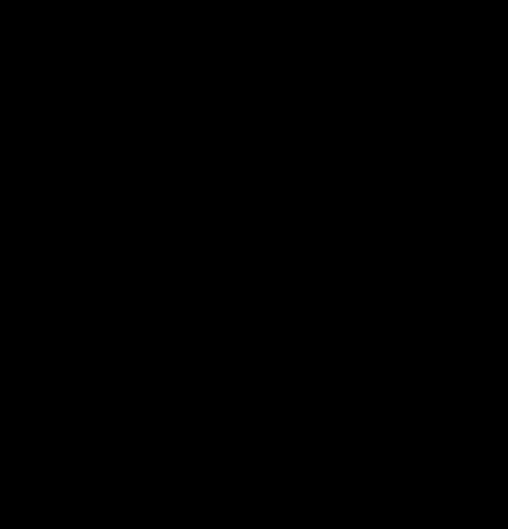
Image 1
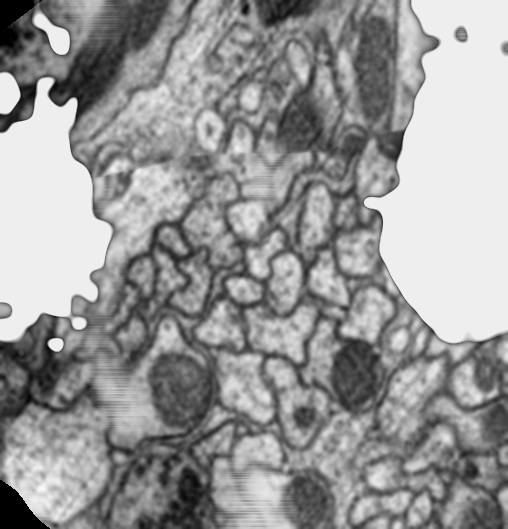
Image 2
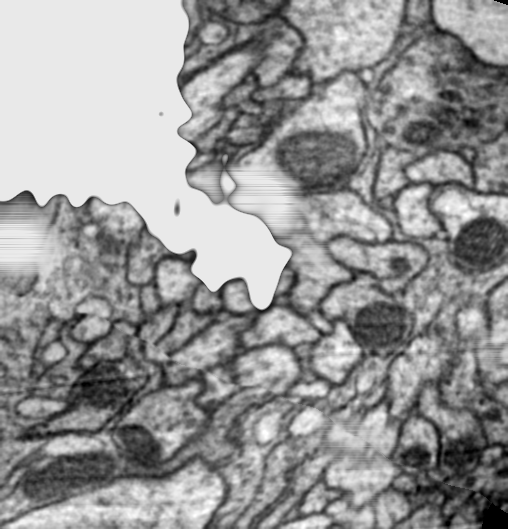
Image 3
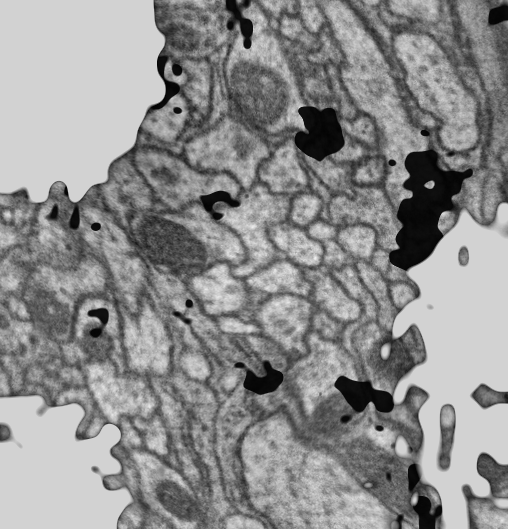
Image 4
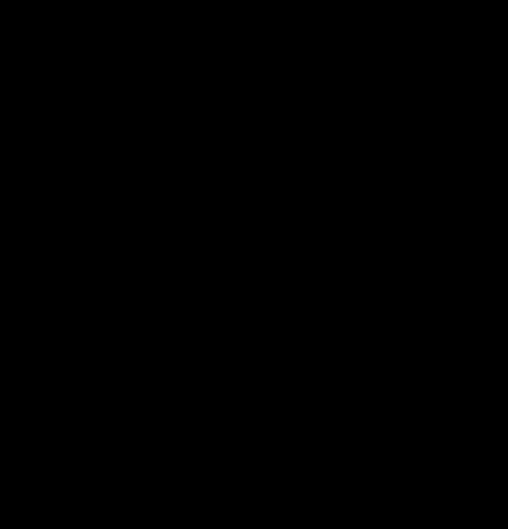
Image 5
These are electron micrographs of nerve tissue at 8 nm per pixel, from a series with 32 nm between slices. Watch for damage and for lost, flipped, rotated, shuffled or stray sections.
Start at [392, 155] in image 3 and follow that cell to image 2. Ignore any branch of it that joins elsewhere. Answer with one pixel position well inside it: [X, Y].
[219, 442]

